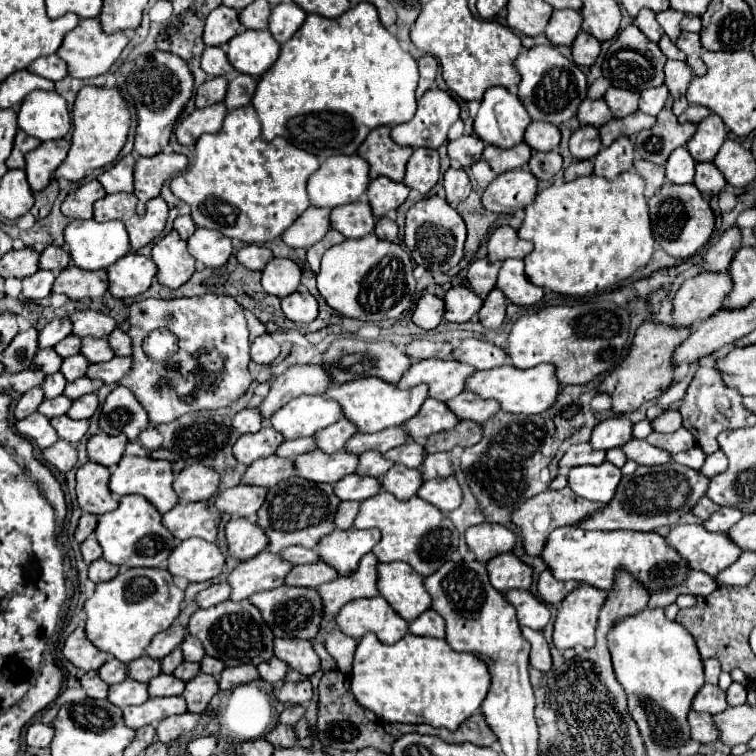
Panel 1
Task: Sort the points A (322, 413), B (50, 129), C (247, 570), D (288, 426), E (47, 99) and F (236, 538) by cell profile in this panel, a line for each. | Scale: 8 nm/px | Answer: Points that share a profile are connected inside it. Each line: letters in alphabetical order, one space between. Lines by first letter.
A D
B E
C
F

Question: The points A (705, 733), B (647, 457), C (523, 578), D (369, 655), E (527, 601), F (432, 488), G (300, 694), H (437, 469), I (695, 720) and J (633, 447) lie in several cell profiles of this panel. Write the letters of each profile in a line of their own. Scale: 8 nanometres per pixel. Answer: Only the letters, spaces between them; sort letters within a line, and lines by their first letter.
A I
B J
C
D
E
F
G
H

